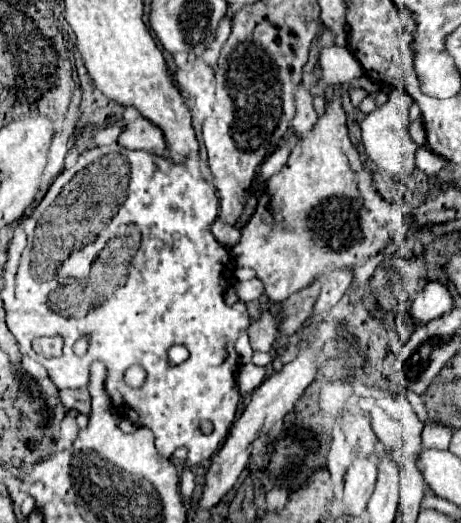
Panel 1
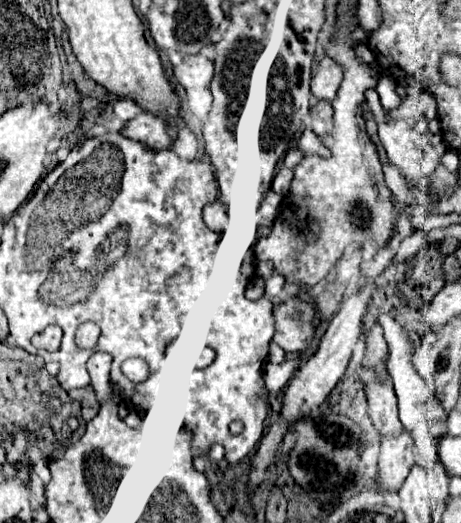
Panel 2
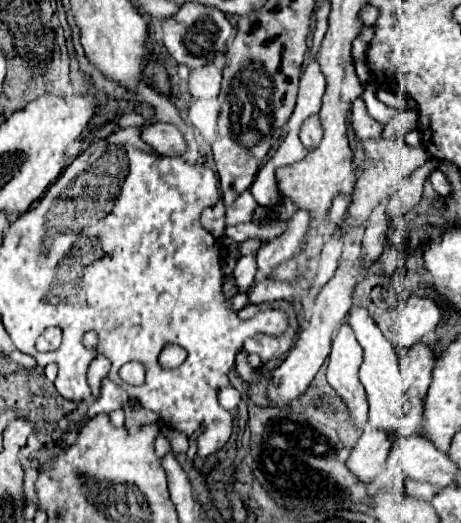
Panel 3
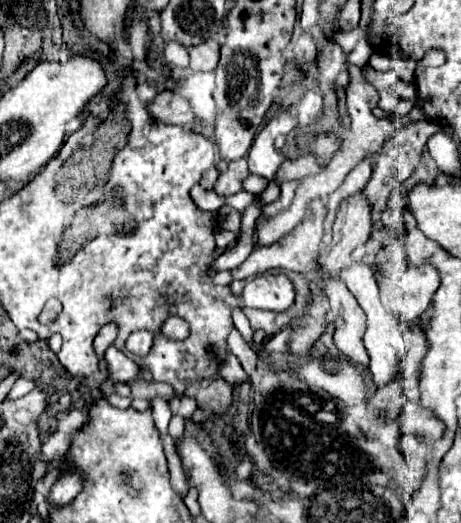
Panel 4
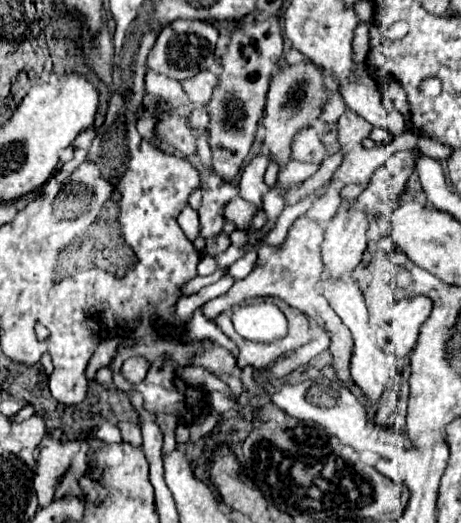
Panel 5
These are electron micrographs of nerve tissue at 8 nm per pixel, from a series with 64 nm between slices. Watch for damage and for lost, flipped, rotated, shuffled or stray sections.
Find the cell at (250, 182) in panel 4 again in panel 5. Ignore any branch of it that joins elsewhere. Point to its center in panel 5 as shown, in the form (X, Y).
(240, 212)

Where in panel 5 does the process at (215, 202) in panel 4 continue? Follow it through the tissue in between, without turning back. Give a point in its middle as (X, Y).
(189, 221)

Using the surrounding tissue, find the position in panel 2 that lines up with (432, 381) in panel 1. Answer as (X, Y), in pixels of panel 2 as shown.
(460, 372)

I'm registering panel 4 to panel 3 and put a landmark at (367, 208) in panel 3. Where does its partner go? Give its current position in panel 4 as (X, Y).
(364, 174)

